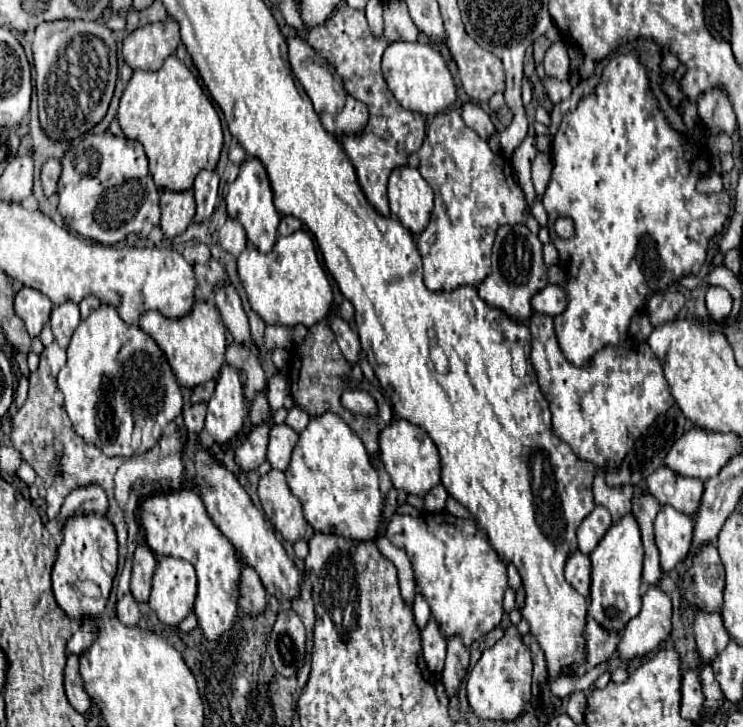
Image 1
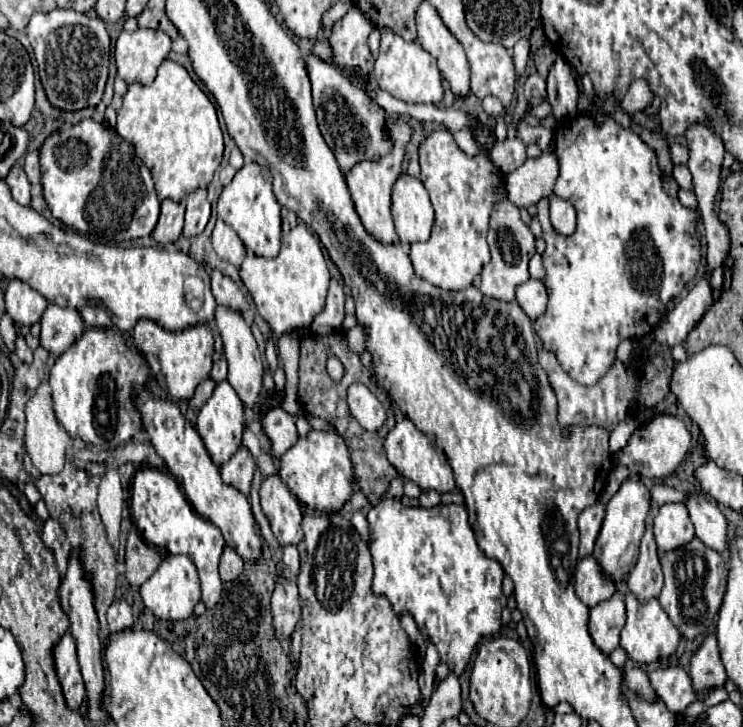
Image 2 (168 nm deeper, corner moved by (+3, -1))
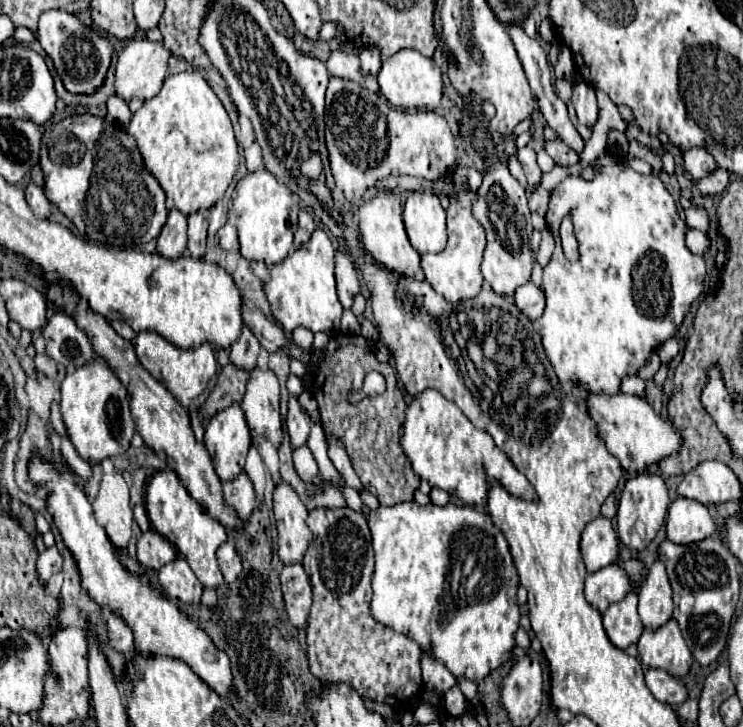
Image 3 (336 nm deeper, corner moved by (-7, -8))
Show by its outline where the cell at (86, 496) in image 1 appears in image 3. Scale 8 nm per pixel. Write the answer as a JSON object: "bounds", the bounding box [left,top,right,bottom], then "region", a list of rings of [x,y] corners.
{"bounds":[36,547,62,583],"region":[[[50,547],[44,553],[40,553],[36,569],[38,569],[40,581],[46,583],[54,573],[58,573],[62,569],[62,555],[60,555],[60,551],[56,547]]]}

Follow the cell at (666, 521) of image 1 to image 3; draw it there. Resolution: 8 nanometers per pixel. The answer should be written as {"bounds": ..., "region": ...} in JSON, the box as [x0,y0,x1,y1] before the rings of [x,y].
{"bounds":[666,497,716,545],"region":[[[678,497],[666,517],[668,539],[676,545],[698,543],[716,533],[716,523],[702,503],[686,497]]]}

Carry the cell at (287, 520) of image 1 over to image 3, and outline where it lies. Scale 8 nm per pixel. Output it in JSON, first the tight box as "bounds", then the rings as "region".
{"bounds":[274,481,312,565],"region":[[[280,481],[274,489],[274,519],[278,529],[278,555],[284,565],[302,563],[306,547],[312,541],[306,517],[308,509],[296,491],[288,483]]]}

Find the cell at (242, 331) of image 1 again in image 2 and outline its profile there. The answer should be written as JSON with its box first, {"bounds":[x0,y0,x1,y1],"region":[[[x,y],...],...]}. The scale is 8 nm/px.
{"bounds":[216,306,264,408],"region":[[[218,306],[218,310],[216,310],[216,324],[218,324],[222,340],[224,340],[224,354],[228,360],[228,382],[236,390],[242,404],[246,408],[254,408],[254,404],[258,402],[260,392],[262,392],[264,366],[262,366],[262,358],[258,352],[258,344],[250,332],[250,326],[244,322],[244,318],[238,312],[224,308],[224,306]]]}

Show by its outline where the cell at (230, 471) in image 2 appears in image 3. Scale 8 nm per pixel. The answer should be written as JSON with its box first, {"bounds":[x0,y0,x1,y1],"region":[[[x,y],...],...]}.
{"bounds":[222,471,256,521],"region":[[[246,471],[236,475],[232,481],[224,481],[222,487],[224,487],[224,501],[232,505],[238,511],[238,515],[246,521],[252,515],[254,501],[256,501],[256,493]]]}

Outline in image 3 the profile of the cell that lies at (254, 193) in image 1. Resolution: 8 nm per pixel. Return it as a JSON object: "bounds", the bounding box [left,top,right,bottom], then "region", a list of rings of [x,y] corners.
{"bounds":[228,171,298,265],"region":[[[266,171],[248,173],[236,185],[236,199],[228,211],[228,223],[236,225],[240,237],[240,253],[244,259],[264,261],[266,265],[276,265],[286,259],[292,249],[294,233],[298,227],[298,203],[296,197],[286,189],[286,185],[278,183],[278,179]]]}

